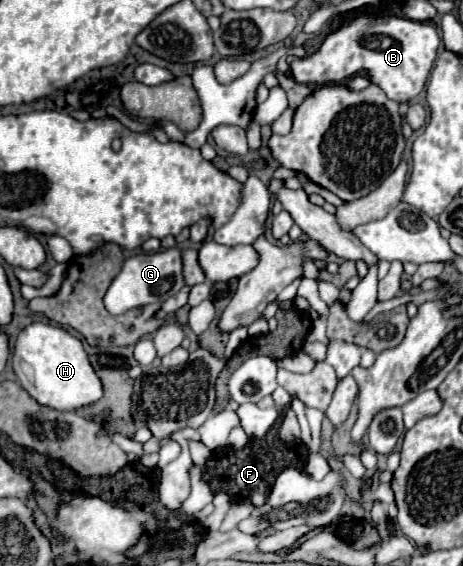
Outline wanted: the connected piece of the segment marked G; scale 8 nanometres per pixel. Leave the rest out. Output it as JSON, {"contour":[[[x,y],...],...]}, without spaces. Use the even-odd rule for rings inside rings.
{"contour":[[[169,248],[163,252],[153,254],[135,254],[123,262],[123,268],[119,276],[113,280],[105,294],[105,308],[111,314],[123,314],[131,308],[153,304],[153,302],[165,302],[169,296],[175,296],[185,286],[183,280],[183,260],[181,260],[181,248]]]}

